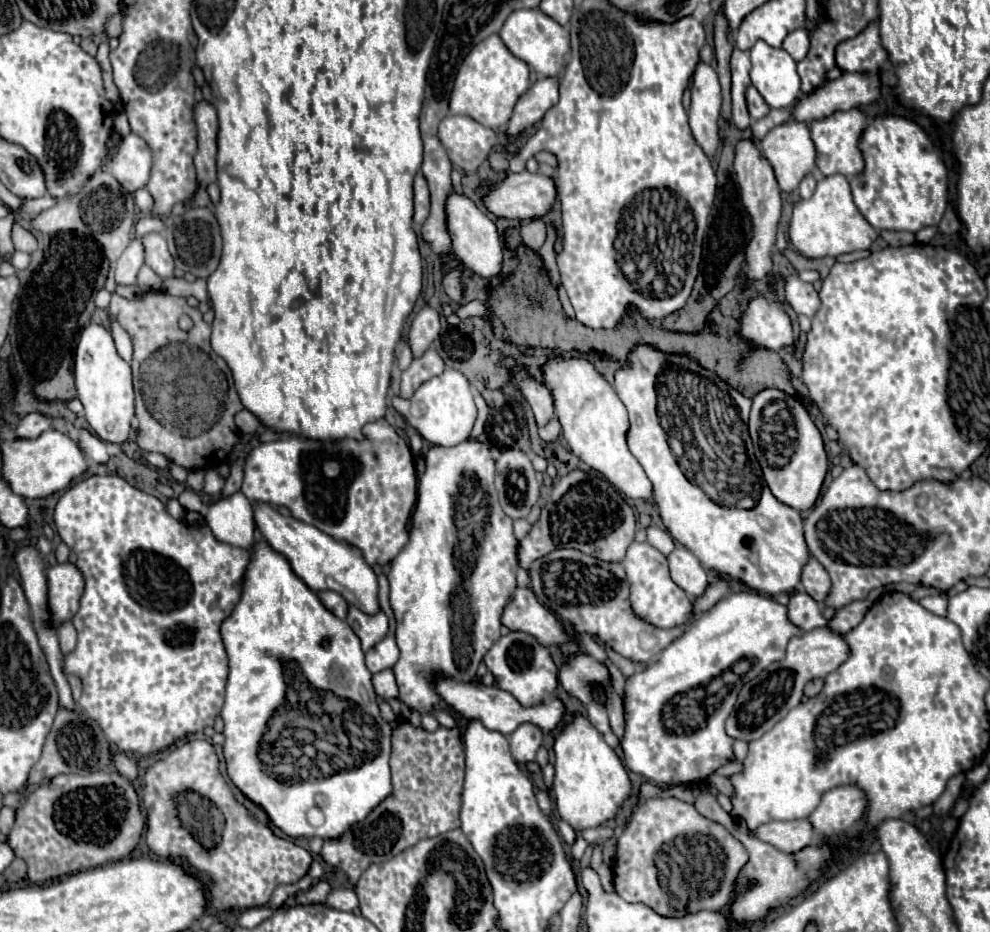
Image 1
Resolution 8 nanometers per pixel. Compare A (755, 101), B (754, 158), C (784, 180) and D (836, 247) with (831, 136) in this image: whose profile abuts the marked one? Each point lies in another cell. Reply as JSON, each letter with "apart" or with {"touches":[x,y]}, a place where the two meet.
{"A":"apart","B":"apart","C":{"touches":[814,145]},"D":{"touches":[835,174]}}

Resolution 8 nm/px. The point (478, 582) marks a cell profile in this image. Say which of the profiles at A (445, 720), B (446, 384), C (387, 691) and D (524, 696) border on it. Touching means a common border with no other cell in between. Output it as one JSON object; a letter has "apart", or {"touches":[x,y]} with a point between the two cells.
{"A":{"touches":[433,705]},"B":{"touches":[446,446]},"C":{"touches":[395,682]},"D":{"touches":[490,648]}}

